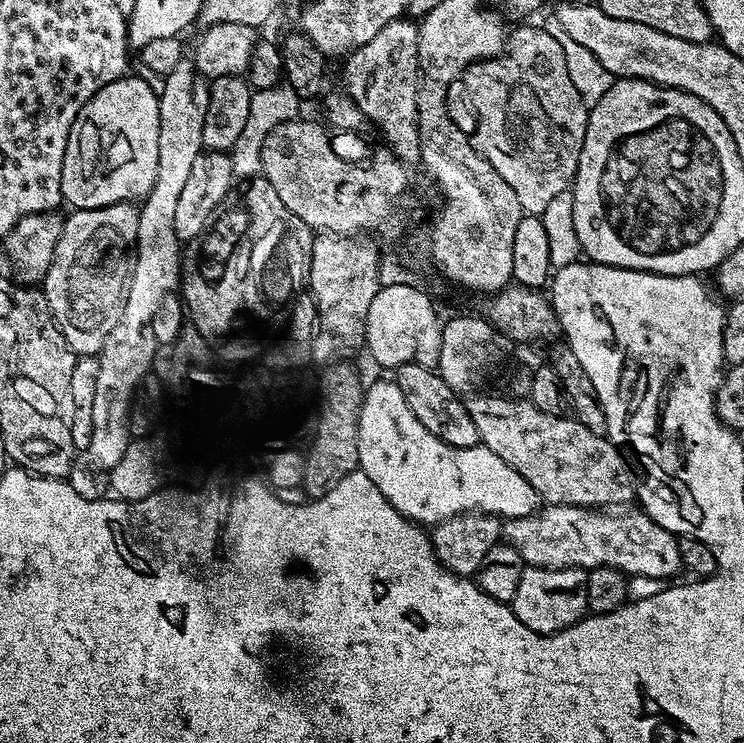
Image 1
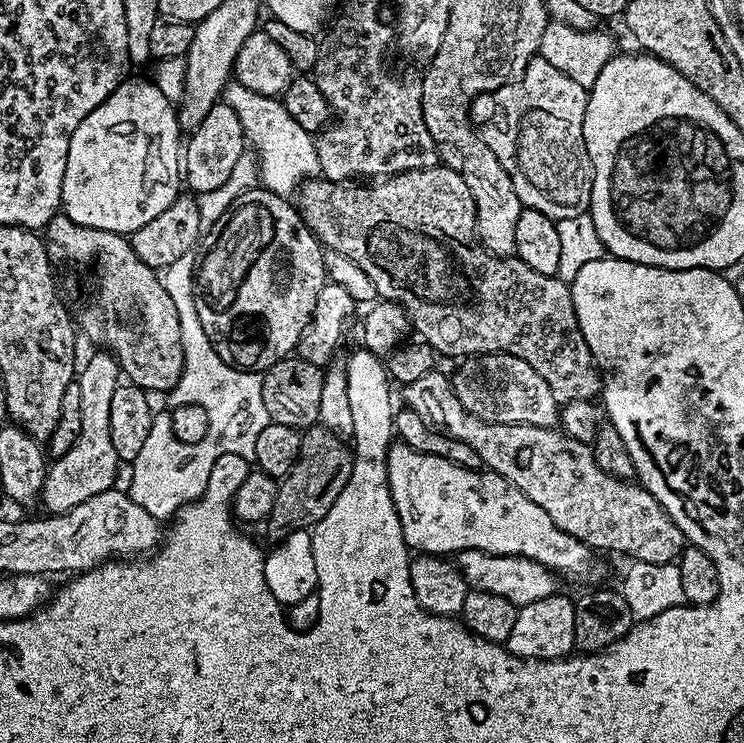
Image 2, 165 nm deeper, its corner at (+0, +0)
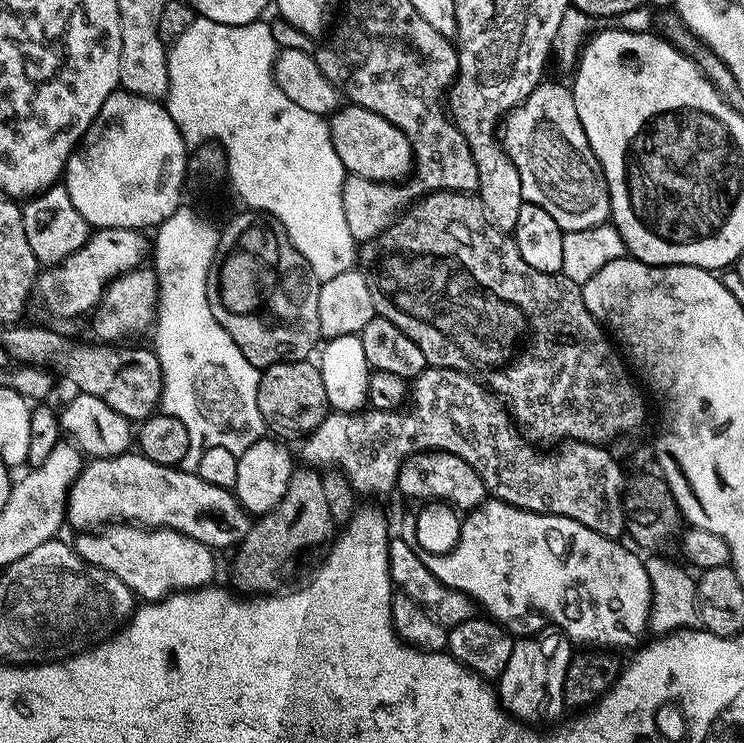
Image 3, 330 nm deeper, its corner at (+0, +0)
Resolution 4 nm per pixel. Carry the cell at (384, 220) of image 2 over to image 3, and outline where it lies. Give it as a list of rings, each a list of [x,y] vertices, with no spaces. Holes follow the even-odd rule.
[[[429,192],[427,196],[416,201],[403,216],[399,216],[380,237],[365,243],[359,249],[358,260],[359,263],[361,260],[365,264],[363,273],[370,286],[370,298],[374,298],[377,313],[394,322],[394,326],[398,326],[398,330],[402,330],[406,338],[414,338],[414,342],[418,342],[418,350],[422,350],[429,366],[464,372],[468,376],[476,377],[497,397],[508,396],[507,411],[529,441],[556,439],[559,441],[563,438],[568,442],[604,446],[615,440],[617,436],[632,434],[639,429],[636,427],[644,420],[644,396],[632,385],[632,380],[628,377],[629,365],[614,347],[609,333],[594,319],[590,310],[586,310],[581,285],[570,282],[570,278],[566,278],[563,274],[546,274],[542,270],[534,270],[534,266],[529,266],[522,259],[522,254],[518,254],[515,239],[509,233],[495,228],[488,219],[479,195],[463,192]]]

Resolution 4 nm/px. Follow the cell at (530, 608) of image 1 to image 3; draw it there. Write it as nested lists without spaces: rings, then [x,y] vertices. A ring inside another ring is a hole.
[[[520,638],[513,643],[510,662],[506,662],[506,670],[502,670],[498,678],[498,699],[511,719],[529,726],[548,726],[559,721],[566,712],[563,692],[568,664],[574,657],[573,645],[564,638],[560,638],[553,648],[536,640],[524,639],[528,638]]]

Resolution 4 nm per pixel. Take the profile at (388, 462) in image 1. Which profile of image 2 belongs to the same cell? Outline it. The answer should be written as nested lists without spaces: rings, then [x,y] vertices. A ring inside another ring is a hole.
[[[399,442],[388,449],[388,485],[396,513],[402,526],[404,541],[420,554],[447,557],[448,552],[459,554],[470,550],[482,550],[495,556],[525,556],[537,560],[557,574],[569,572],[572,576],[588,576],[595,570],[592,561],[593,549],[578,538],[558,530],[550,522],[550,514],[542,506],[534,506],[518,486],[511,484],[496,472],[480,468],[463,468],[461,464],[450,462],[434,454],[422,454],[410,446]]]

